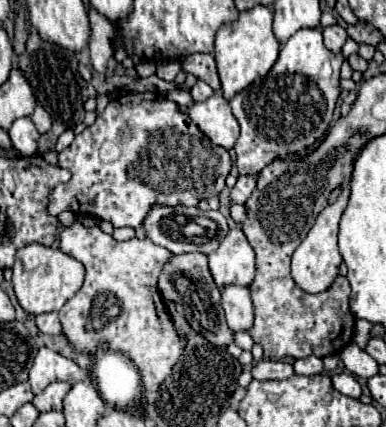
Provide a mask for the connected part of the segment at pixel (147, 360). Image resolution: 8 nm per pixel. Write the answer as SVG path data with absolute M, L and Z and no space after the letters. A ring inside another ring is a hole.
M82 223L62 229L60 249L86 267L84 285L58 313L68 343L86 355L92 355L102 343L112 351L122 351L136 363L146 391L158 391L184 351L184 343L176 335L156 289L158 273L172 253L166 247L154 245L150 239L132 237L128 241L116 241L98 225L84 227Z

